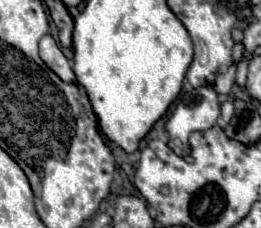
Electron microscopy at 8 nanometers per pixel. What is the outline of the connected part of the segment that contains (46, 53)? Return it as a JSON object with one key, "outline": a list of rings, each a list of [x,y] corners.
{"outline":[[[51,35],[41,37],[39,41],[39,57],[43,59],[43,63],[59,75],[61,81],[65,83],[75,83],[75,73],[71,69],[71,61],[63,55],[61,47],[57,45],[57,41]]]}

